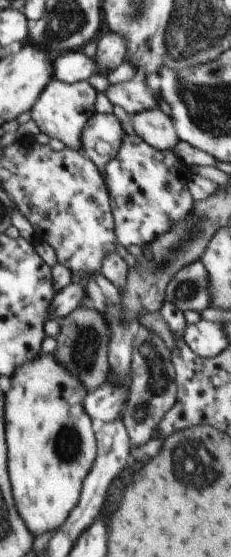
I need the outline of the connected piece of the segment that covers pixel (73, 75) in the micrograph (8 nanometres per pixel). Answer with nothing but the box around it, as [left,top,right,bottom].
[52,52,97,84]

